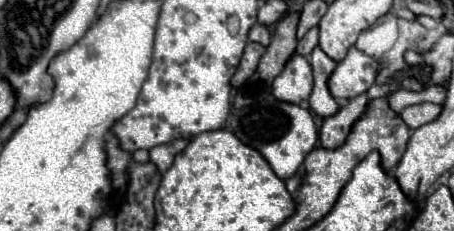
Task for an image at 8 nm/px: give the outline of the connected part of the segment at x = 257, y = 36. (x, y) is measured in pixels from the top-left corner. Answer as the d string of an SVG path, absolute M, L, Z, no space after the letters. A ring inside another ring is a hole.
M255 24L255 26L249 30L249 40L251 40L251 42L259 42L259 44L267 46L267 44L271 42L271 34L269 34L269 30L267 30L265 26Z

